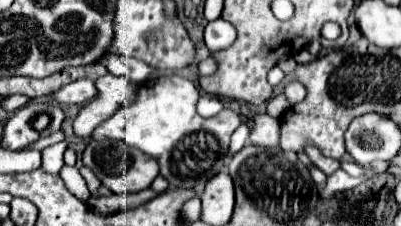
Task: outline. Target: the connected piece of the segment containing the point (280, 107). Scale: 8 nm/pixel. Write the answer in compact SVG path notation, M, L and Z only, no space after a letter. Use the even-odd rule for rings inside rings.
M277 95L277 97L269 99L269 103L267 103L267 113L275 119L279 119L287 109L289 109L289 103L287 103L285 95Z

